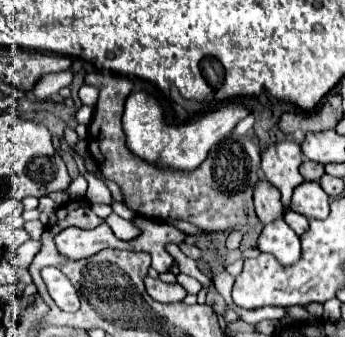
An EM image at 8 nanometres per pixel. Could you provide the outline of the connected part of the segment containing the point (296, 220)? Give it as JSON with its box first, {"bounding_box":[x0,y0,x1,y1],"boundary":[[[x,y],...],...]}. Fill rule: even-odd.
{"bounding_box":[284,210,308,236],"boundary":[[[286,210],[284,212],[284,222],[298,234],[302,236],[306,230],[308,230],[308,218],[298,214],[298,212],[292,212],[292,210]]]}

